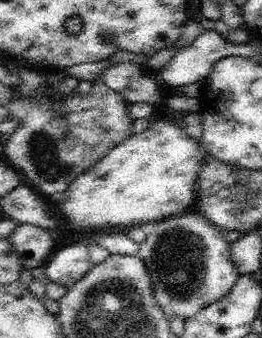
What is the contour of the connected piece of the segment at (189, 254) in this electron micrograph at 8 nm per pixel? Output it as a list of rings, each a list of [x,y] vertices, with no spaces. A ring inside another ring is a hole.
[[[189,211],[182,217],[173,217],[159,222],[150,229],[148,239],[142,244],[139,256],[148,264],[154,293],[157,293],[158,305],[166,310],[170,317],[181,317],[185,321],[193,320],[198,313],[212,305],[220,303],[234,291],[243,276],[233,258],[234,242],[228,241],[224,230],[208,221],[202,213]]]

